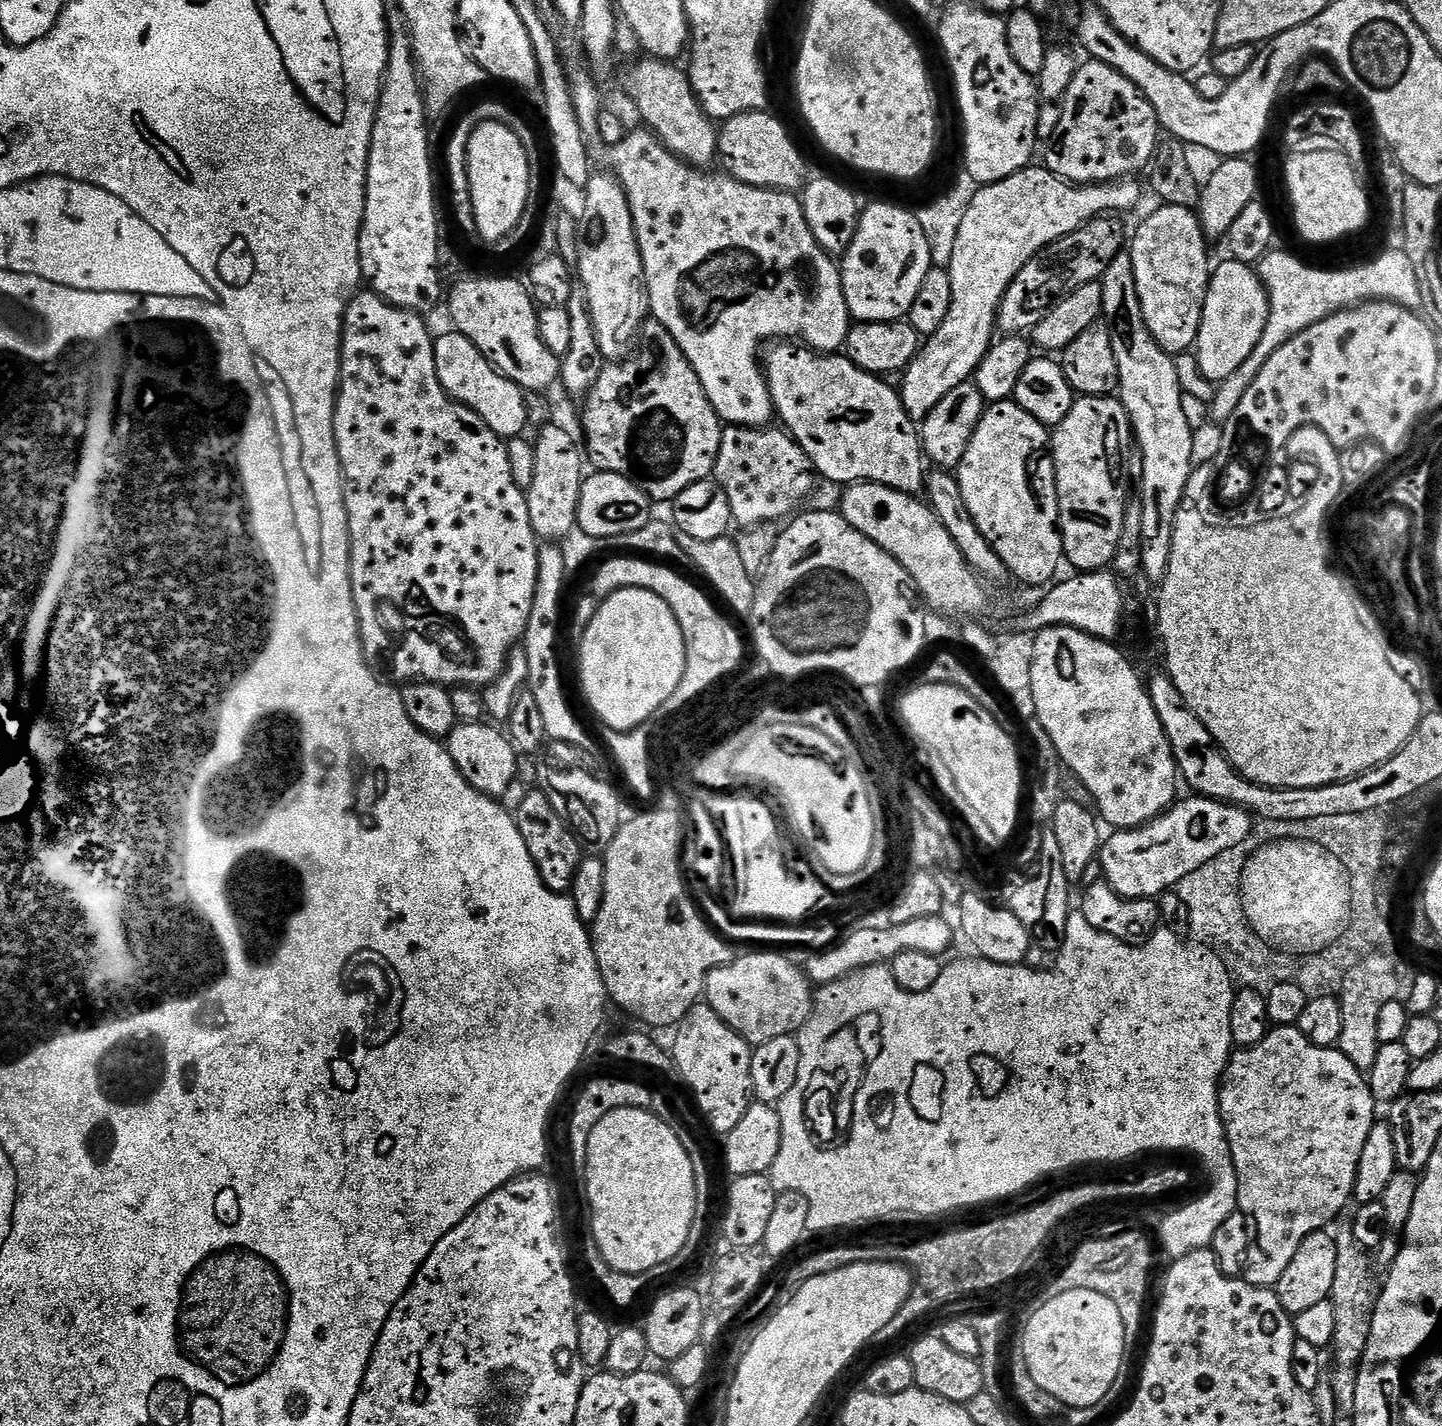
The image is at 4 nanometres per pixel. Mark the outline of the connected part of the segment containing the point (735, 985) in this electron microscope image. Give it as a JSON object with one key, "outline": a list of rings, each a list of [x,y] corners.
{"outline":[[[752,950],[749,956],[737,955],[732,963],[708,975],[706,1002],[736,1031],[755,1046],[770,1038],[799,1033],[808,1023],[814,1007],[814,985],[795,959],[778,952]]]}

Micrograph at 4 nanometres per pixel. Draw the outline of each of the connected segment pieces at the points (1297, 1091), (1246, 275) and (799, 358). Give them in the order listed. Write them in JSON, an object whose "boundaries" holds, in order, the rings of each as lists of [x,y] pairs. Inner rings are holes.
{"boundaries":[[[[1273,1027],[1266,1034],[1266,1038],[1262,1038],[1262,1042],[1249,1048],[1233,1051],[1232,1059],[1229,1060],[1220,1078],[1220,1117],[1224,1123],[1224,1135],[1228,1137],[1228,1149],[1236,1167],[1239,1211],[1245,1212],[1256,1224],[1256,1243],[1250,1250],[1248,1261],[1244,1264],[1243,1279],[1249,1280],[1259,1288],[1275,1289],[1278,1278],[1282,1278],[1286,1266],[1290,1266],[1290,1258],[1294,1258],[1298,1246],[1302,1246],[1302,1238],[1327,1229],[1328,1223],[1347,1206],[1348,1200],[1350,1204],[1353,1199],[1352,1191],[1356,1181],[1358,1158],[1362,1158],[1362,1146],[1366,1146],[1366,1138],[1370,1135],[1373,1124],[1378,1120],[1376,1109],[1378,1109],[1378,1103],[1368,1088],[1365,1073],[1360,1072],[1354,1066],[1354,1062],[1350,1062],[1350,1058],[1346,1058],[1346,1054],[1340,1052],[1339,1047],[1314,1046],[1314,1042],[1310,1042],[1301,1034],[1299,1027]]],[[[1225,258],[1217,268],[1215,265],[1203,302],[1202,322],[1194,345],[1196,364],[1206,379],[1219,382],[1230,378],[1230,374],[1250,358],[1254,346],[1258,346],[1258,338],[1262,338],[1268,321],[1268,292],[1253,265]]],[[[780,342],[766,356],[768,389],[778,420],[789,436],[808,455],[813,469],[832,484],[847,486],[867,482],[884,484],[907,496],[919,497],[926,488],[926,457],[920,443],[917,421],[908,415],[900,401],[900,393],[883,378],[863,372],[844,354],[817,354],[796,342]]]]}

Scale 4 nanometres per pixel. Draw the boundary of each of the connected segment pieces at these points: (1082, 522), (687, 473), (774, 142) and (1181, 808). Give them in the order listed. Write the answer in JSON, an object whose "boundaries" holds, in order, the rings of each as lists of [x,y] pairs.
{"boundaries":[[[[1080,396],[1073,399],[1070,414],[1066,414],[1066,418],[1055,425],[1050,436],[1064,560],[1072,563],[1076,567],[1073,569],[1080,574],[1107,569],[1116,557],[1118,538],[1122,538],[1124,515],[1130,503],[1128,484],[1124,481],[1124,436],[1132,436],[1128,412],[1119,399],[1112,396]]],[[[651,318],[645,319],[642,336],[648,339],[648,349],[637,360],[628,358],[619,366],[605,367],[600,381],[583,401],[583,443],[587,459],[591,463],[593,460],[599,471],[630,478],[630,482],[637,484],[653,502],[671,502],[686,486],[709,479],[715,473],[722,421],[714,406],[710,406],[710,398],[706,398],[706,390],[702,390],[698,374],[694,374],[694,366],[690,366],[686,354],[682,354],[674,338],[670,338],[666,326]]],[[[761,110],[758,112],[743,112],[737,116],[732,116],[728,120],[723,121],[718,128],[718,160],[724,163],[723,171],[731,176],[733,180],[740,180],[744,184],[750,186],[758,186],[759,188],[776,188],[779,192],[799,193],[806,183],[806,175],[804,176],[804,156],[796,149],[796,144],[792,141],[792,136],[788,133],[788,128],[776,116],[771,116],[771,111]]],[[[1189,795],[1189,800],[1177,799],[1172,807],[1159,816],[1155,816],[1150,822],[1146,822],[1137,828],[1122,828],[1113,831],[1112,837],[1105,839],[1100,846],[1098,859],[1104,871],[1103,879],[1120,896],[1127,900],[1150,900],[1160,898],[1167,888],[1175,889],[1188,874],[1206,865],[1211,859],[1219,855],[1231,853],[1232,848],[1244,844],[1252,836],[1252,813],[1233,804],[1227,804],[1221,800],[1211,800],[1205,796]]]]}

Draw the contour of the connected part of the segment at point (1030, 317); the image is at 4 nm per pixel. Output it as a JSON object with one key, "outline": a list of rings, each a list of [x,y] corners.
{"outline":[[[1097,218],[1078,230],[1047,244],[1010,282],[996,315],[996,327],[1004,334],[1028,334],[1063,298],[1087,284],[1095,284],[1125,247],[1126,236],[1112,218]]]}

